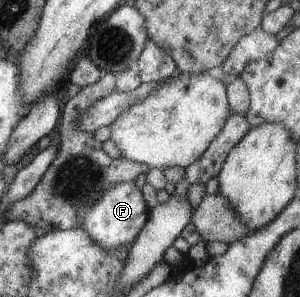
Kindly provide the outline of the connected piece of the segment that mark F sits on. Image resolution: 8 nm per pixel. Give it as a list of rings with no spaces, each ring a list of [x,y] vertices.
[[[117,182],[109,190],[105,190],[93,204],[89,204],[83,212],[79,212],[79,226],[83,232],[87,232],[95,244],[99,244],[105,250],[113,250],[119,246],[134,244],[139,232],[147,224],[148,209],[142,190],[134,182]]]

